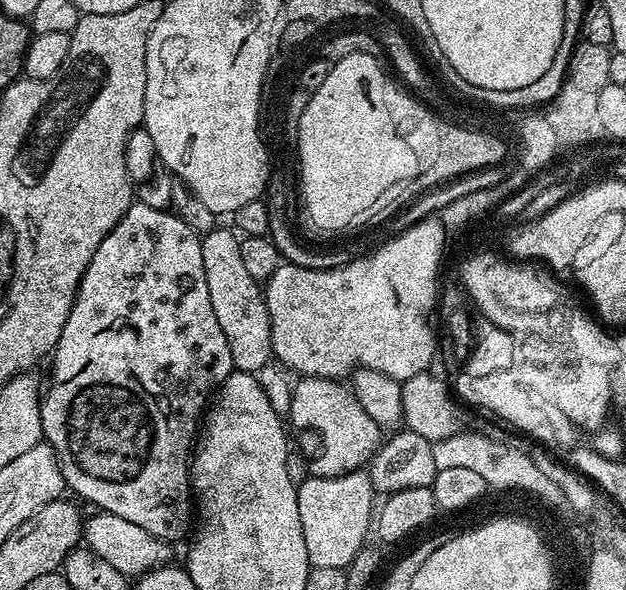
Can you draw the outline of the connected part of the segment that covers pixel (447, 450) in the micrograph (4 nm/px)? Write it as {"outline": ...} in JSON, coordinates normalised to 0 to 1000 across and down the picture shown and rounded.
{"outline":[[[733,731],[719,742],[695,746],[690,753],[693,786],[698,795],[724,795],[735,790],[740,795],[756,797],[773,814],[778,827],[792,825],[837,825],[856,836],[866,836],[863,846],[875,856],[895,856],[901,853],[898,836],[856,795],[851,773],[824,758],[815,758],[792,744],[786,744],[767,734],[743,734]]]}

